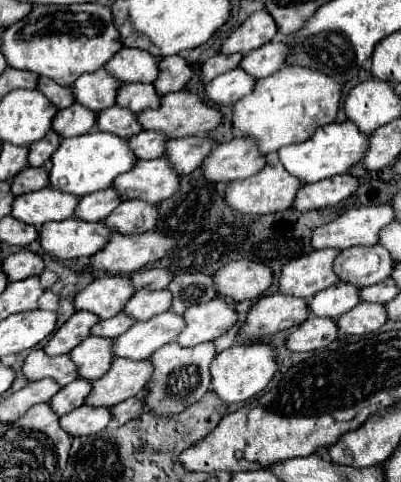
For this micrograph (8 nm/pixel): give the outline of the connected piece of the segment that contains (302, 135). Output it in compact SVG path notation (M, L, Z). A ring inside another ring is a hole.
M285 65L273 75L259 79L253 93L243 97L233 107L233 125L245 135L257 139L259 151L269 155L283 145L307 141L317 127L335 121L339 103L343 97L345 83L325 77L315 69L305 69L299 65Z

